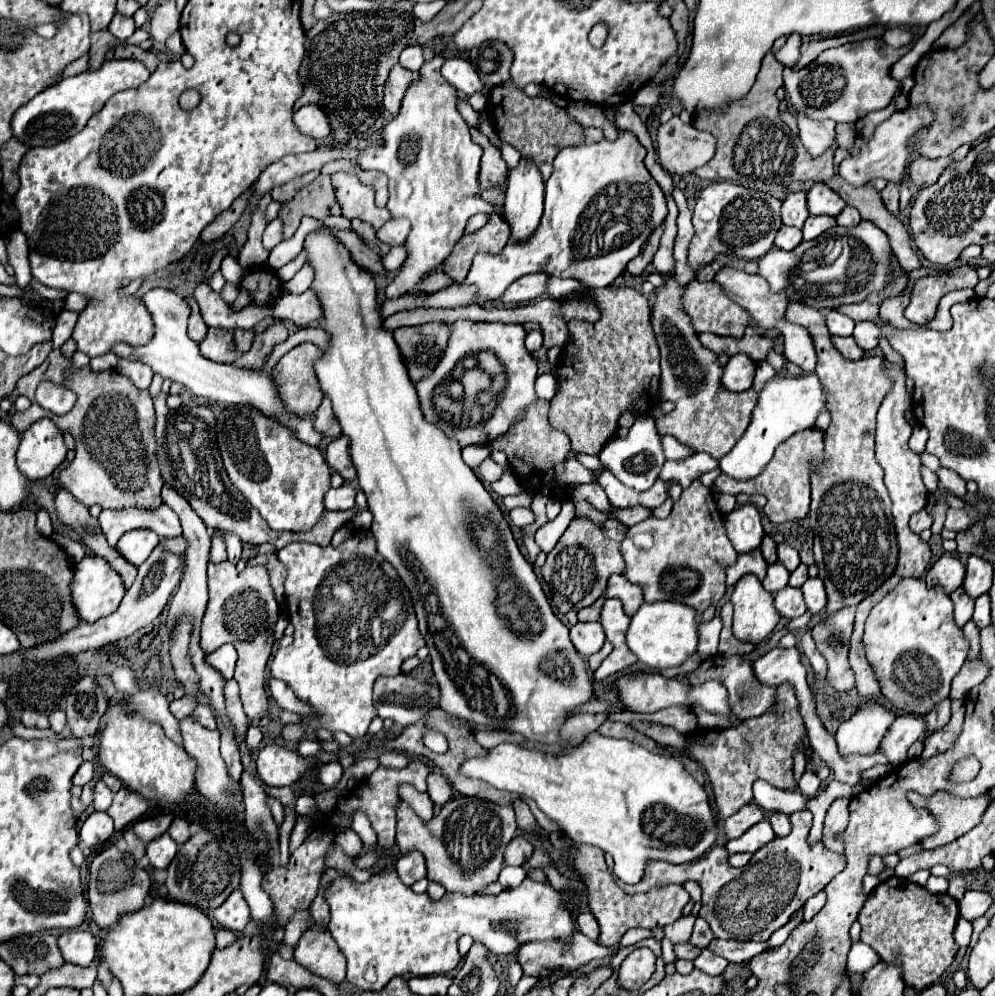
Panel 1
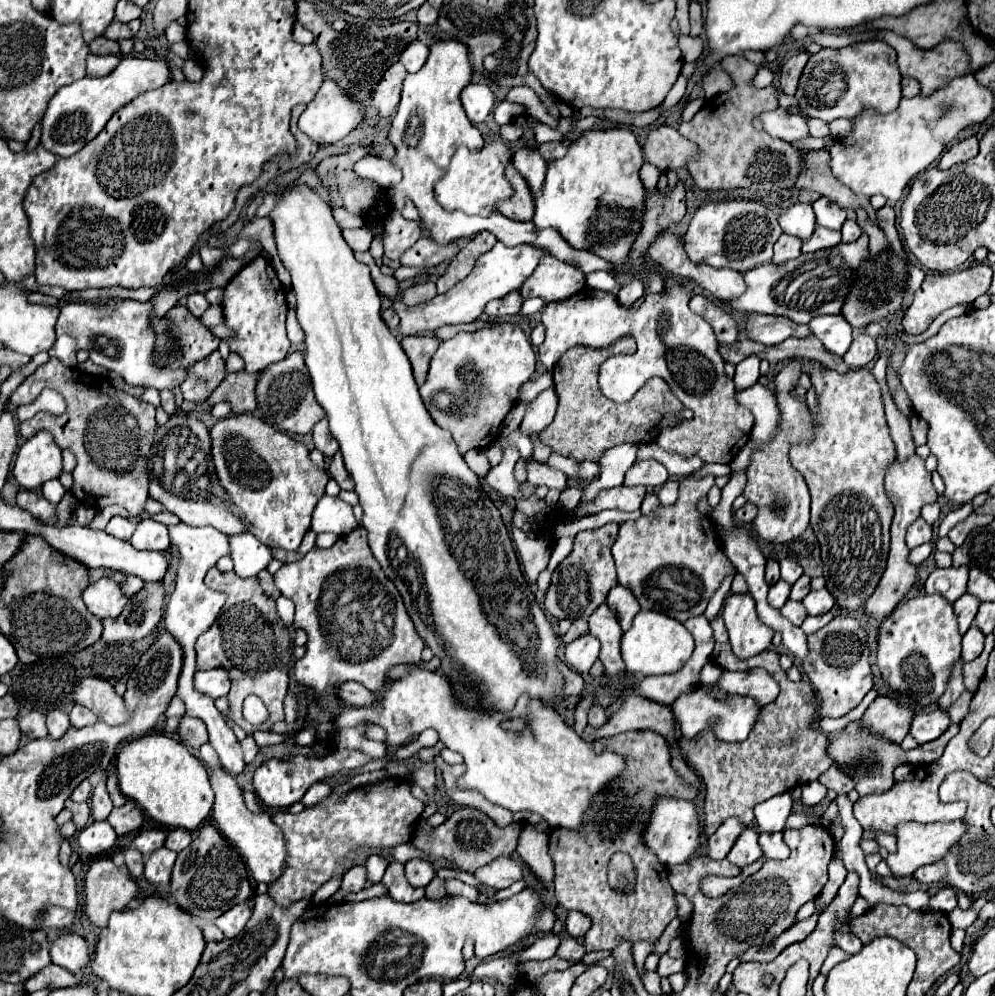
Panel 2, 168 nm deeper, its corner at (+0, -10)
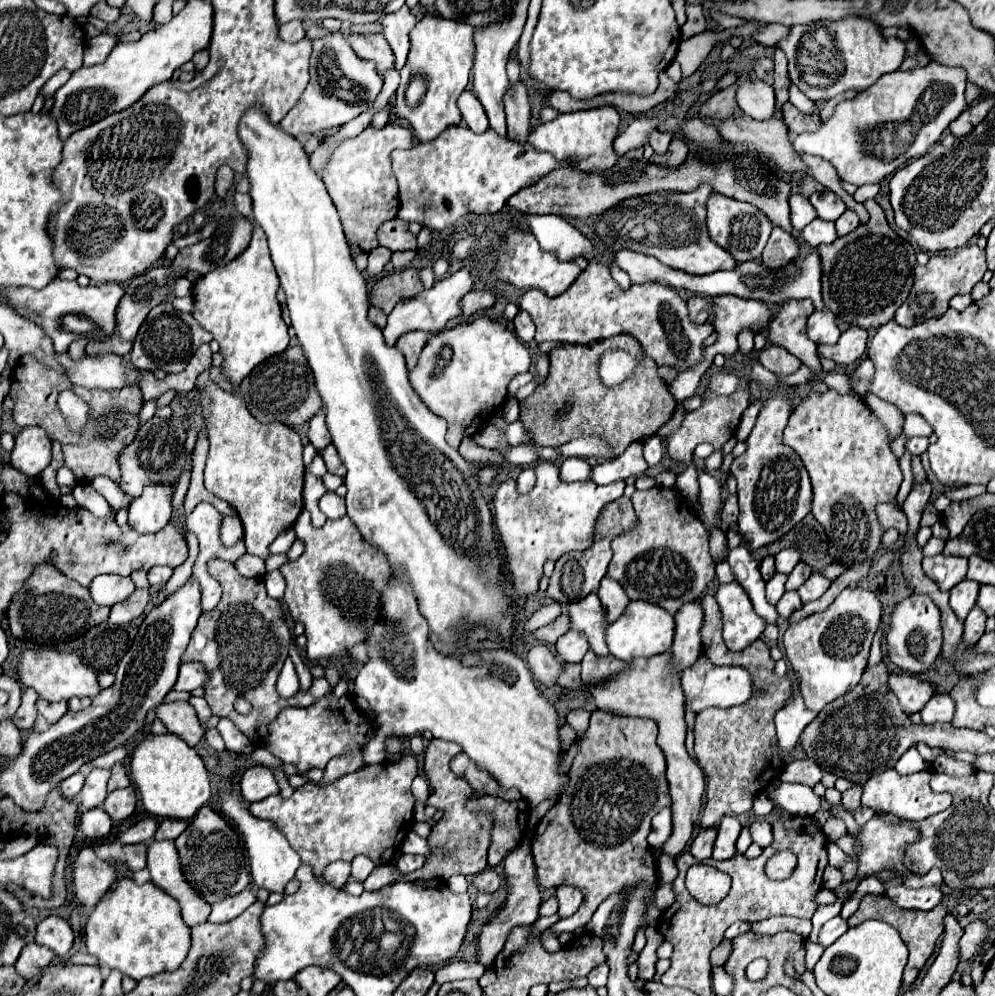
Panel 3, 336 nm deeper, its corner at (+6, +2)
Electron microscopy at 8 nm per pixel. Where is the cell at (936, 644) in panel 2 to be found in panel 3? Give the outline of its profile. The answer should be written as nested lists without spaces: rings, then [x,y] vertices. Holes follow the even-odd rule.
[[[911,594],[891,614],[891,626],[887,632],[887,650],[889,660],[897,664],[903,672],[911,676],[921,676],[929,670],[929,666],[941,654],[941,622],[939,622],[939,608],[927,594]]]

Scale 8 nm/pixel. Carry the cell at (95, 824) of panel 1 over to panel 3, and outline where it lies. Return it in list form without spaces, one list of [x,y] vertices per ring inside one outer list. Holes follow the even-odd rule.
[[[91,808],[81,814],[81,832],[87,838],[103,838],[111,830],[111,818],[103,808]]]

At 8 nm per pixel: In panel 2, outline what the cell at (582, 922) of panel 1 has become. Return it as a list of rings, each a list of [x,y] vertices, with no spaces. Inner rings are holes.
[[[576,910],[568,912],[567,932],[569,932],[573,938],[583,938],[589,928],[591,928],[591,920],[589,920],[585,914]]]

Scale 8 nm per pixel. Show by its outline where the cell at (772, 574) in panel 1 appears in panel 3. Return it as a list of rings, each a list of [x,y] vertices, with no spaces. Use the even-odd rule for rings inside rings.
[[[775,574],[769,582],[767,582],[767,602],[769,604],[777,604],[779,600],[781,600],[781,596],[783,596],[783,592],[785,592],[785,582],[787,582],[787,576],[785,574]]]

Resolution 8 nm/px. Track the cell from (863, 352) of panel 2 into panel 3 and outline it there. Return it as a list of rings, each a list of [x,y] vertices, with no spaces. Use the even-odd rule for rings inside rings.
[[[851,326],[841,334],[835,346],[817,346],[817,356],[829,358],[841,366],[851,366],[863,356],[865,348],[867,348],[867,330]]]

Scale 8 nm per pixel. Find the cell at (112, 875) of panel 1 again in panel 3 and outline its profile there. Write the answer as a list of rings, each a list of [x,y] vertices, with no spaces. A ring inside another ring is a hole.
[[[83,848],[73,862],[73,892],[79,904],[95,906],[117,880],[113,866],[99,860],[91,848]]]

